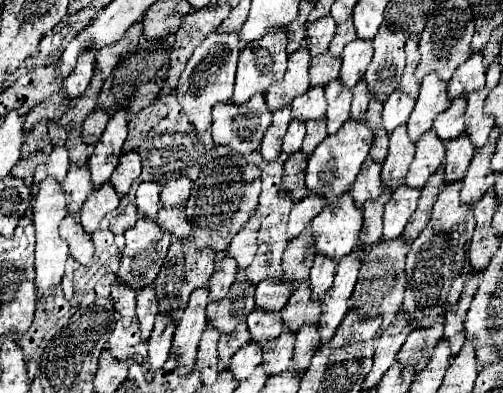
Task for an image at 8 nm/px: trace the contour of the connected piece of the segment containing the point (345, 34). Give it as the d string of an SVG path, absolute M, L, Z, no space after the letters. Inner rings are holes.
M347 19L345 23L341 23L341 25L337 27L335 37L333 37L331 45L329 45L329 53L339 57L339 55L341 55L341 51L345 49L345 45L347 45L347 43L351 43L353 39L357 39L357 35L355 35L355 27L353 27L353 21L351 21L351 19Z

